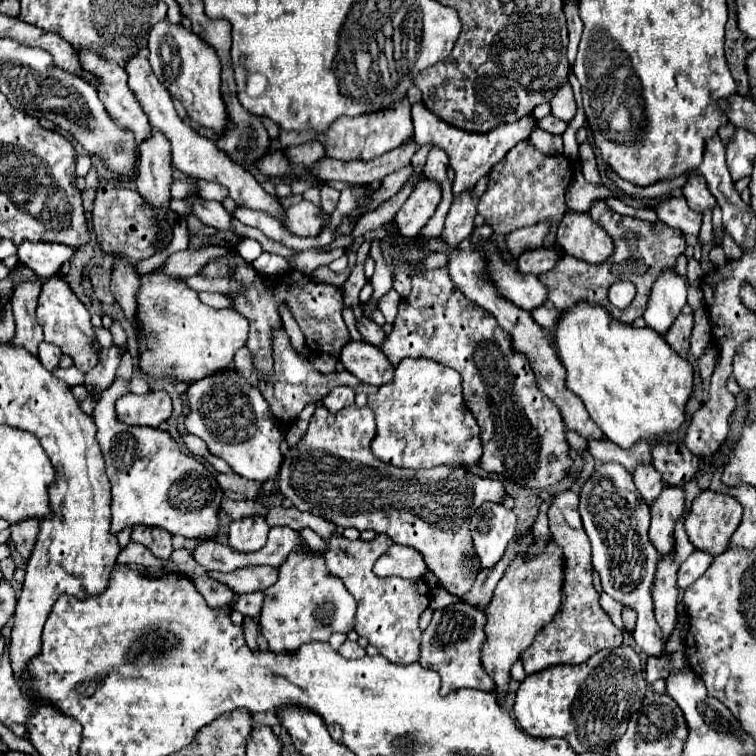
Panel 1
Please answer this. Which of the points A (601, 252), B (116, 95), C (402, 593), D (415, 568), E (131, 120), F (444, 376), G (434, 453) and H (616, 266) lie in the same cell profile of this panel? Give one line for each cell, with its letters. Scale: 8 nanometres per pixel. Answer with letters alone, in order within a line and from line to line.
A
B E
C
D
F G
H

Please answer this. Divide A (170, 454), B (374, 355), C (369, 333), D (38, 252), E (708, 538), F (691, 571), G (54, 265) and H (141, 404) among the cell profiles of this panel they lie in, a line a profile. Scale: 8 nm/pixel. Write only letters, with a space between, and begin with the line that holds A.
A
B
C
D G
E
F
H

